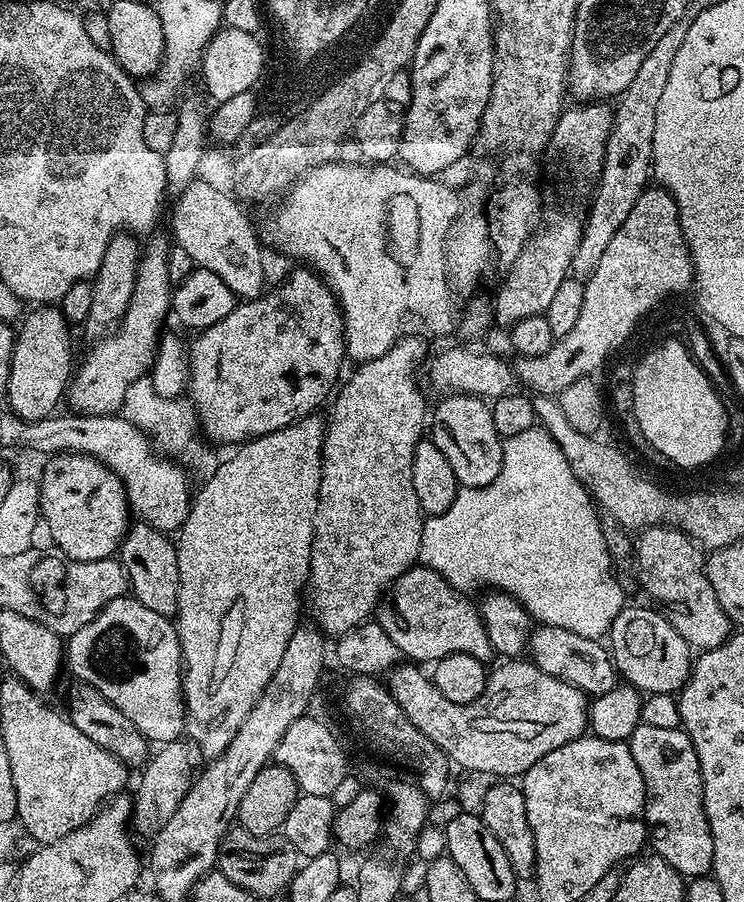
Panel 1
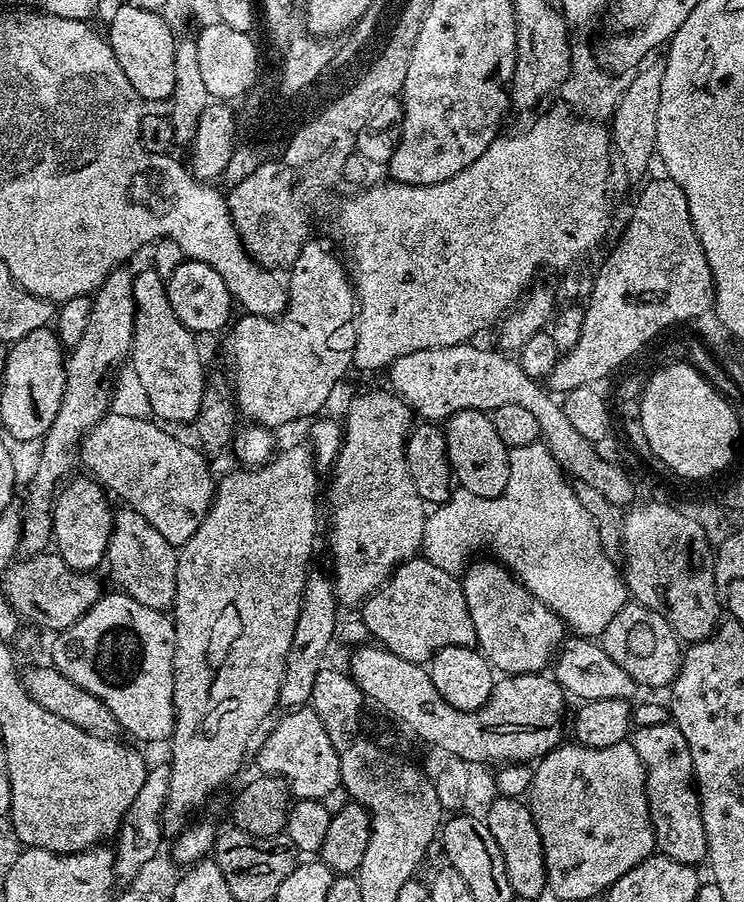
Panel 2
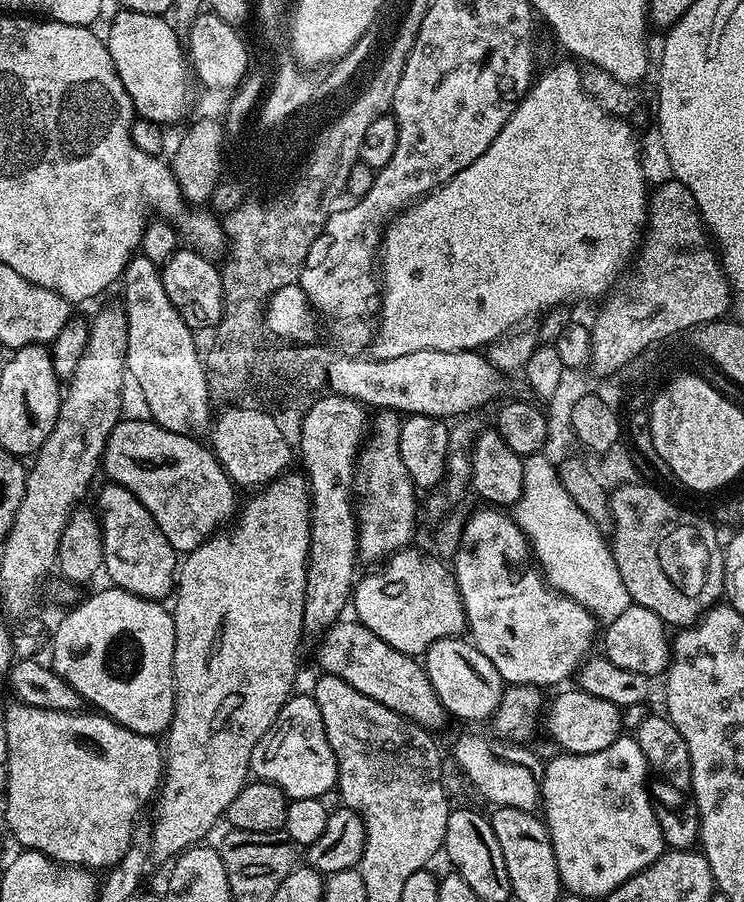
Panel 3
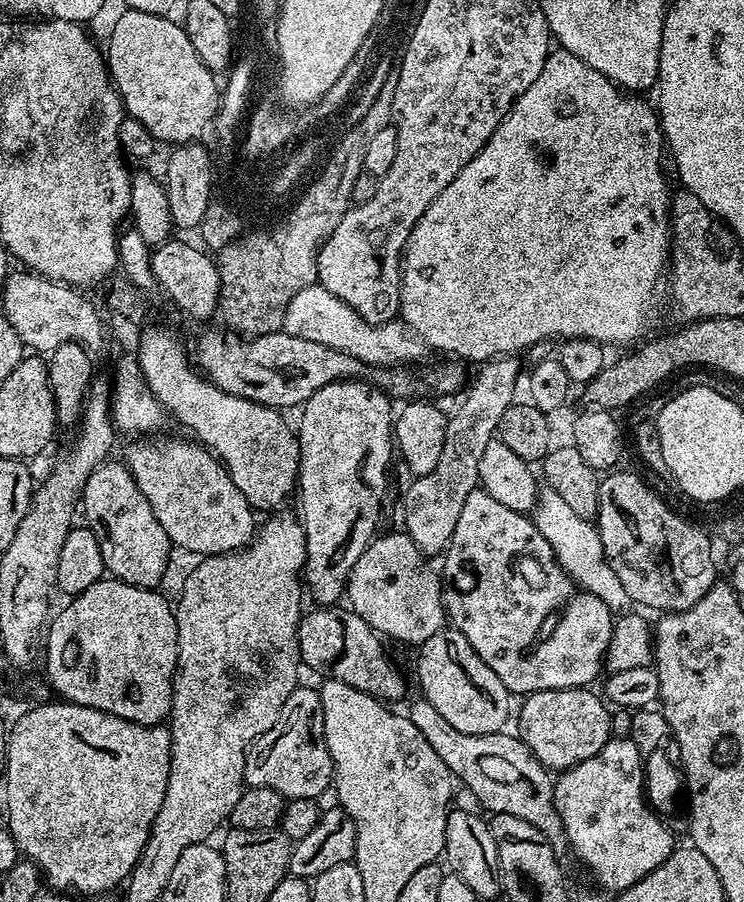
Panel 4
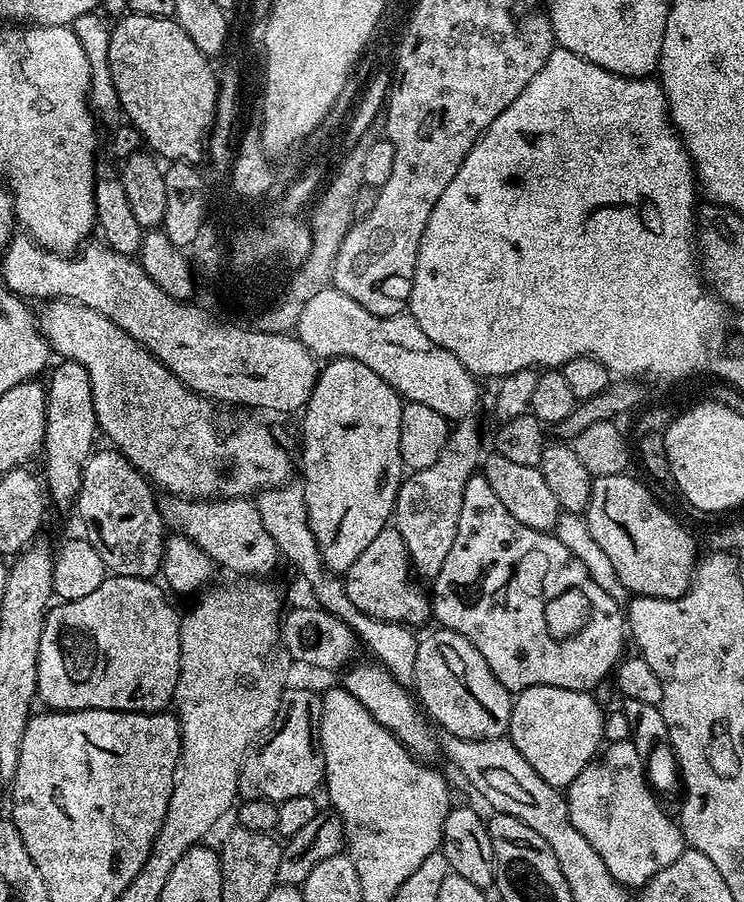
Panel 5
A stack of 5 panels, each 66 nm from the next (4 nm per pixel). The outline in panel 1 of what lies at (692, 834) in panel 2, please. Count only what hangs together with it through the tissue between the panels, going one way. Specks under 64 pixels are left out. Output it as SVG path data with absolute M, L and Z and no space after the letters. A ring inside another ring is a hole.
M641 723L626 743L630 754L634 754L634 762L638 762L638 770L642 774L644 823L650 829L651 851L666 862L670 862L670 866L674 866L674 870L678 870L685 878L709 875L714 862L714 838L704 809L704 791L702 790L702 778L694 742L690 742L683 727L667 729Z

